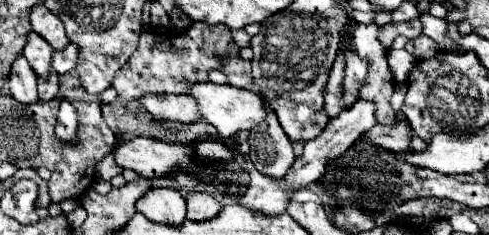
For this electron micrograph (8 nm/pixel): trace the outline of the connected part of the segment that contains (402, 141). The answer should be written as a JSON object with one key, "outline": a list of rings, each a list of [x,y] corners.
{"outline":[[[395,121],[393,127],[381,127],[375,125],[371,131],[365,131],[361,137],[367,141],[373,141],[375,147],[383,147],[387,151],[409,151],[409,133],[411,127],[403,121]]]}

